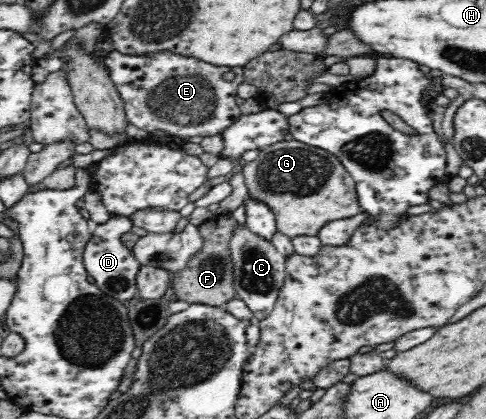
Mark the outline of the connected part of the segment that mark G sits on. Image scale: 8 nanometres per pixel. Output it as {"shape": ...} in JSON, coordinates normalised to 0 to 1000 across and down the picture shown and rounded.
{"shape":[[[599,329],[543,351],[531,375],[498,389],[494,401],[512,449],[512,468],[545,482],[566,511],[568,539],[578,556],[597,568],[617,561],[650,561],[654,547],[675,527],[726,518],[743,508],[728,427],[689,368]]]}

